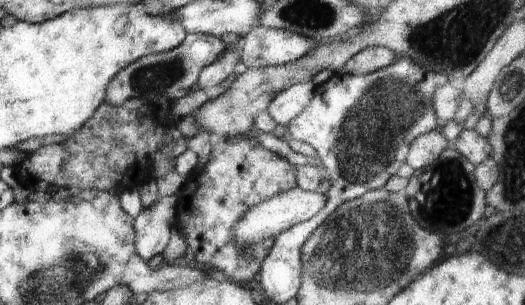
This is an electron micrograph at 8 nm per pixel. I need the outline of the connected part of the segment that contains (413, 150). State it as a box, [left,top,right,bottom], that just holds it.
[405,131,448,170]

